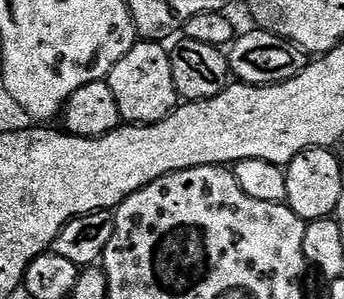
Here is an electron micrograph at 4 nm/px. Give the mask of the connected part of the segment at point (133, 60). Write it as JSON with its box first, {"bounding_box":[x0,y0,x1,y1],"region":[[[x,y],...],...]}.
{"bounding_box":[106,42,178,124],"region":[[[137,42],[128,53],[112,67],[106,77],[114,99],[118,101],[121,121],[128,124],[153,124],[172,113],[178,97],[172,73],[169,49],[160,42]]]}

